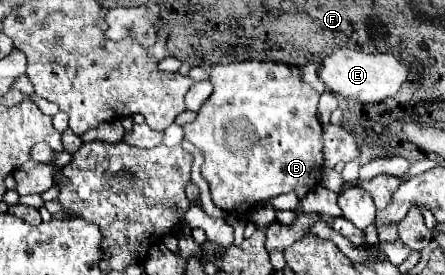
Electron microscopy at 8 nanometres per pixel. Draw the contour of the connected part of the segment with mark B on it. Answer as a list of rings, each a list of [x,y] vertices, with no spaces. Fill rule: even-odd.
[[[246,60],[238,64],[214,64],[210,68],[214,92],[196,112],[196,120],[184,124],[184,138],[204,154],[202,176],[206,178],[212,202],[224,212],[250,212],[258,202],[272,200],[286,192],[306,196],[322,174],[322,126],[316,118],[320,94],[302,84],[300,72],[294,66],[280,62]]]

